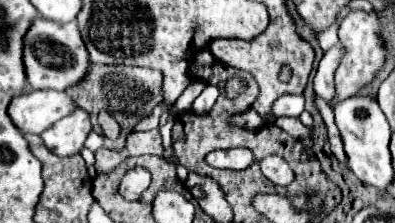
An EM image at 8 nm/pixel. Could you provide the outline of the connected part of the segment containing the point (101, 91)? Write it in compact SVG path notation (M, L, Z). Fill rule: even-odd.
M90 63L88 73L84 75L84 79L80 83L68 87L66 93L74 99L74 103L78 107L82 107L84 111L88 111L92 115L94 127L98 127L96 125L98 111L100 109L110 111L116 117L116 121L120 123L120 127L122 127L118 141L112 141L110 149L118 149L118 147L122 149L130 129L162 101L160 85L162 85L160 71L132 67L132 65L98 65L98 63Z

